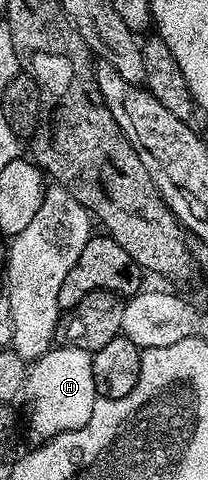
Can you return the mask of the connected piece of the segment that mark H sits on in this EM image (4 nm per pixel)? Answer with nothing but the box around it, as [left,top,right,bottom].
[22,346,97,440]

